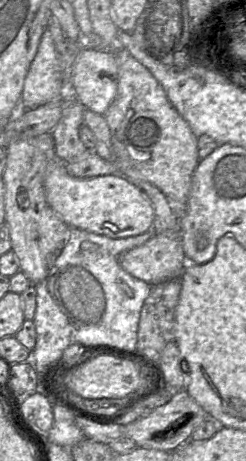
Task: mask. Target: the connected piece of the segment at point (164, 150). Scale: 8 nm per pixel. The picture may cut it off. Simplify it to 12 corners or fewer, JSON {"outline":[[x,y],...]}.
{"outline":[[114,51],[104,114],[114,161],[87,150],[75,178],[146,180],[180,220],[200,162],[197,136],[153,74]]}

